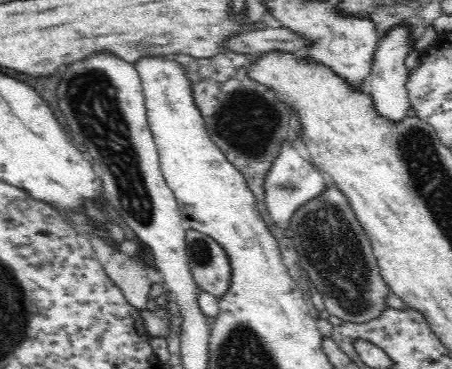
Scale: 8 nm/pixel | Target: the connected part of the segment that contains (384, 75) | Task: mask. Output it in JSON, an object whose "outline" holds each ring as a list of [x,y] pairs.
{"outline":[[[405,23],[393,25],[384,35],[378,38],[372,63],[370,64],[370,73],[364,80],[366,90],[372,98],[376,112],[395,123],[395,120],[401,121],[405,116],[409,116],[413,111],[408,99],[408,92],[405,86],[409,76],[409,70],[405,67],[405,57],[413,48],[411,39],[409,39],[409,29]]]}

